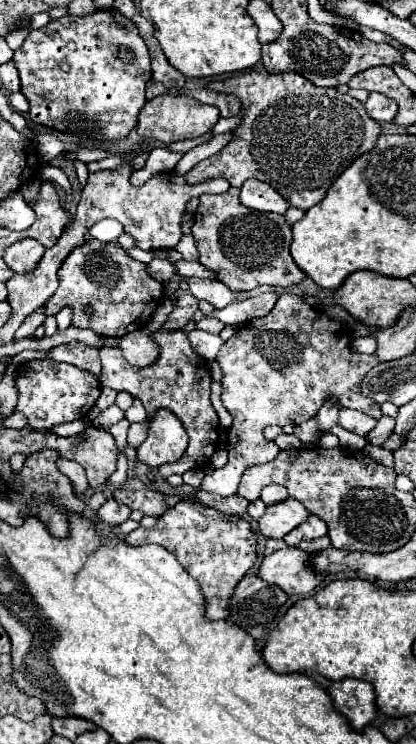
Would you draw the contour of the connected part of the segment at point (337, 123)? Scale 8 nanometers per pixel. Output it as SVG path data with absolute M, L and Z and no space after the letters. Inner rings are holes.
M259 64L249 72L223 80L223 92L241 98L245 118L241 126L233 132L233 140L219 154L199 162L185 174L185 180L189 184L199 184L221 176L227 178L231 186L241 188L245 180L257 178L269 182L283 198L291 202L291 206L309 210L325 198L329 186L345 172L345 168L349 168L355 158L369 152L379 138L379 124L367 116L365 106L359 100L347 94L339 94L335 88L319 88L311 84L305 76L299 76L295 72L271 74Z

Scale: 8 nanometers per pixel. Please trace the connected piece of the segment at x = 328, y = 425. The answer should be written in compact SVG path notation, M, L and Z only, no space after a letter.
M327 400L321 410L317 412L317 432L319 436L329 432L337 424L337 412L339 412L339 402L337 400Z

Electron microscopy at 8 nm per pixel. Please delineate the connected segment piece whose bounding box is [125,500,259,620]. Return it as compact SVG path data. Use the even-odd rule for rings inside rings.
M181 500L175 508L167 510L157 526L153 528L137 528L135 532L125 536L127 544L161 544L169 552L177 556L181 566L199 580L203 594L207 596L207 608L205 616L209 620L221 620L227 618L227 604L231 602L231 596L235 592L235 584L239 578L247 574L249 568L257 562L257 536L251 530L251 524L239 516L227 518L221 512L197 504Z

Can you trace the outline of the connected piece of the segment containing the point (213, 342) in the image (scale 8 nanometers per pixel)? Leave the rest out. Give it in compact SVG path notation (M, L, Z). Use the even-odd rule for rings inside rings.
M197 328L191 330L191 332L187 332L187 336L189 336L189 344L193 344L193 348L195 348L205 360L209 360L209 362L215 360L219 348L223 346L223 340L221 340L219 336L213 336L213 334L203 332L203 330L197 330Z

